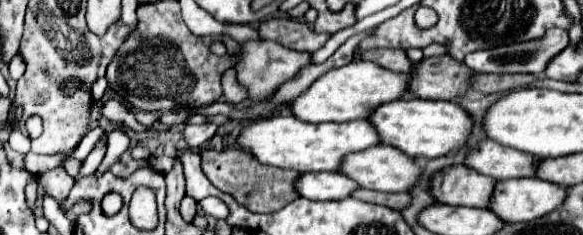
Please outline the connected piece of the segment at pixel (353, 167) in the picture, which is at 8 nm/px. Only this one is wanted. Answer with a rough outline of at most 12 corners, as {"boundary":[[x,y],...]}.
{"boundary":[[386,144],[352,152],[338,172],[368,190],[408,192],[414,158]]}

